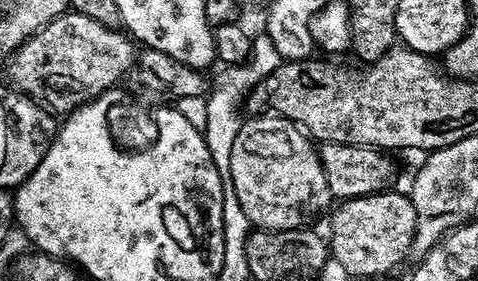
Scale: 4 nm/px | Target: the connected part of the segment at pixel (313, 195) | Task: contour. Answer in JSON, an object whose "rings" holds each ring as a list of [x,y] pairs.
{"rings":[[[264,114],[244,119],[234,139],[230,170],[233,170],[233,190],[237,190],[241,210],[245,210],[252,229],[294,232],[308,227],[315,222],[311,220],[332,207],[333,197],[316,145],[286,116]]]}

